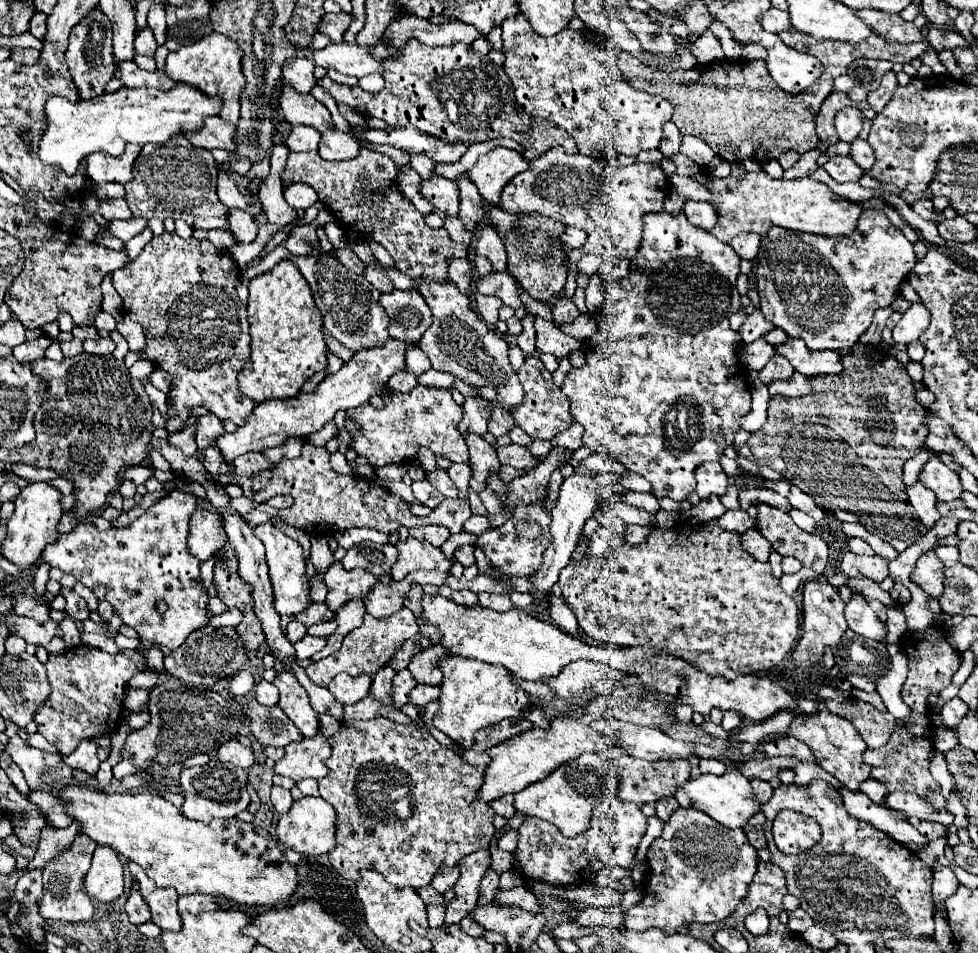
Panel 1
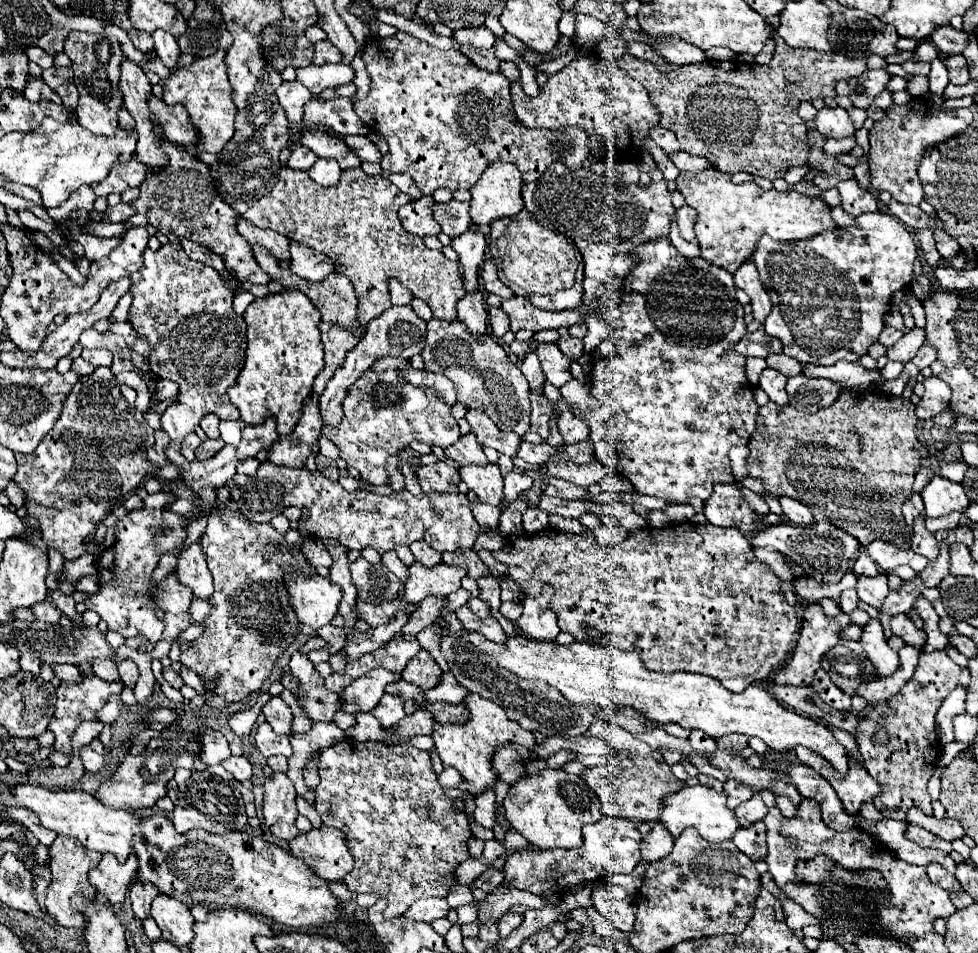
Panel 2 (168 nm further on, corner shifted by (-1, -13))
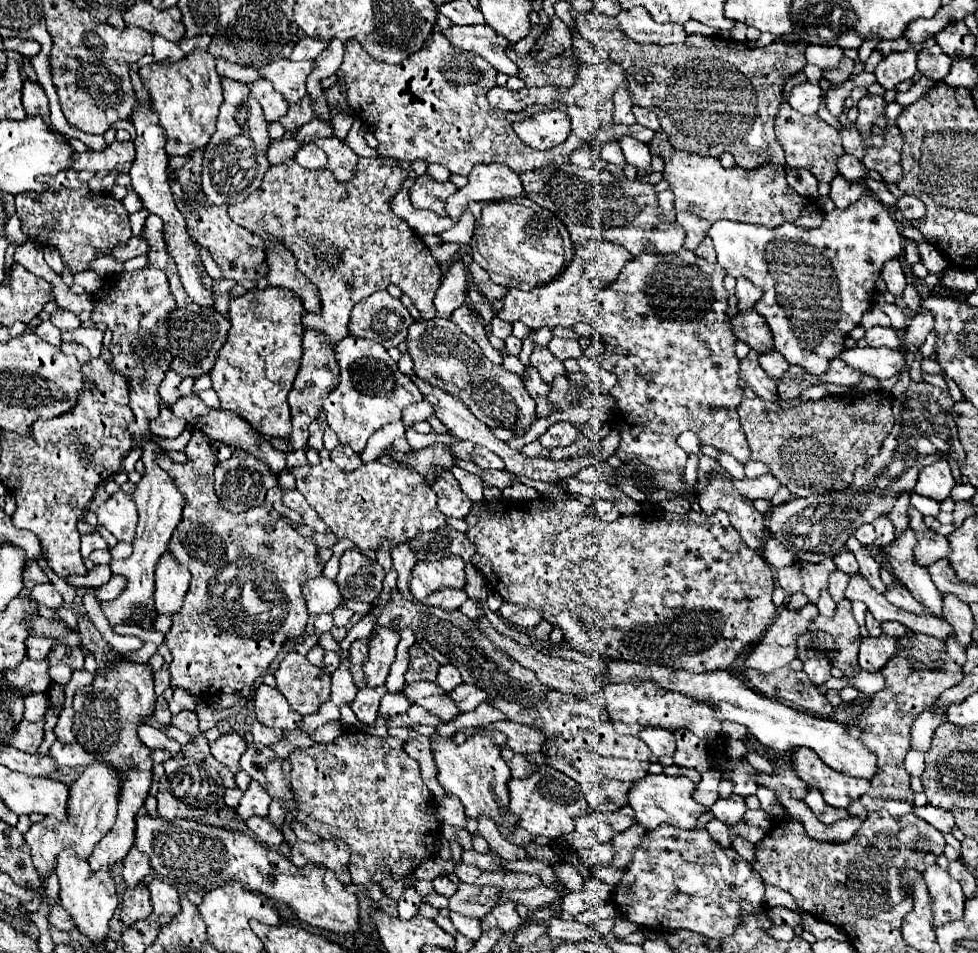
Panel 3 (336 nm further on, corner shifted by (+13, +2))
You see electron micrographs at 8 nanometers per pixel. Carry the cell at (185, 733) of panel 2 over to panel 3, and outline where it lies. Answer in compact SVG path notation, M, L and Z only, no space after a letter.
M95 761L93 765L89 765L81 773L81 777L71 787L67 819L65 821L43 819L43 821L33 823L29 827L29 831L23 837L25 837L25 841L27 841L29 849L31 849L33 863L35 863L35 867L41 873L43 879L49 877L51 869L55 867L57 853L61 849L71 847L71 849L75 849L75 853L79 857L89 857L91 855L97 841L101 841L101 837L113 827L115 815L117 815L119 787L121 787L121 777L109 765L105 765L103 761Z

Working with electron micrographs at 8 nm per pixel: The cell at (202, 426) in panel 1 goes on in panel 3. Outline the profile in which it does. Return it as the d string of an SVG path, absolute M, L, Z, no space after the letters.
M193 433L185 447L187 463L174 463L166 453L157 457L157 463L173 477L177 489L185 495L183 521L169 541L169 553L191 571L191 585L183 601L183 609L173 615L173 627L165 635L165 643L173 651L171 687L189 691L195 697L213 697L223 687L237 691L249 689L269 665L277 659L285 641L297 641L307 627L309 613L301 585L305 577L319 577L323 563L319 561L319 547L311 537L299 535L287 521L273 519L265 507L253 507L245 513L227 513L213 489L213 469L217 465L211 443L203 433Z

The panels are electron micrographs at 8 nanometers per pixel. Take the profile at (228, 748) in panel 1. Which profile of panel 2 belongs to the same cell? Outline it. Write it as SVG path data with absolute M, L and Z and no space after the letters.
M231 756L231 758L223 760L221 764L223 764L223 768L225 768L229 774L233 774L233 778L239 780L239 782L251 778L251 764L249 764L249 760L247 760L245 756Z

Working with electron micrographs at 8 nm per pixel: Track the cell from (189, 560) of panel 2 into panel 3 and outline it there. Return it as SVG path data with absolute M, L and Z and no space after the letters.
M169 551L159 559L155 571L155 607L159 615L175 615L181 611L181 601L189 589L191 573L177 563Z

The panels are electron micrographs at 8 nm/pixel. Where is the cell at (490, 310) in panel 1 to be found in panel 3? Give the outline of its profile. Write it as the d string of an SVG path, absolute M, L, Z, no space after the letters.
M471 287L471 289L467 291L467 299L469 299L469 303L473 305L475 313L483 319L483 323L489 325L491 319L495 317L495 315L493 315L493 309L491 309L491 303L489 303L489 301L479 293L479 289L475 289L475 287Z

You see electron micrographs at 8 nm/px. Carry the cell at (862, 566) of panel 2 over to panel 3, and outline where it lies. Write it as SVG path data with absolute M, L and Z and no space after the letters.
M843 551L843 553L839 553L839 555L833 559L833 563L835 563L835 567L837 567L839 571L849 573L849 575L853 575L853 573L857 573L857 571L859 571L857 559L853 557L853 553L851 553L851 551Z

